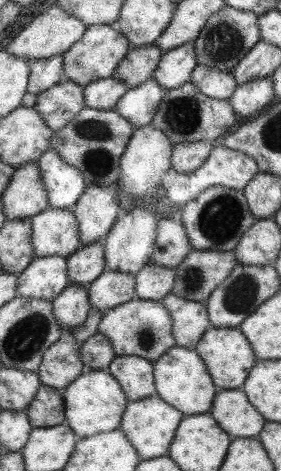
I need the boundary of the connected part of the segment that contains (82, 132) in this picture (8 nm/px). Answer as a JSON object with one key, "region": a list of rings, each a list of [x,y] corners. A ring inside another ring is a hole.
{"region":[[[81,108],[78,114],[66,122],[64,128],[56,130],[49,141],[49,148],[60,155],[68,165],[76,167],[84,182],[99,187],[114,187],[120,174],[120,157],[132,135],[132,125],[114,110]]]}

